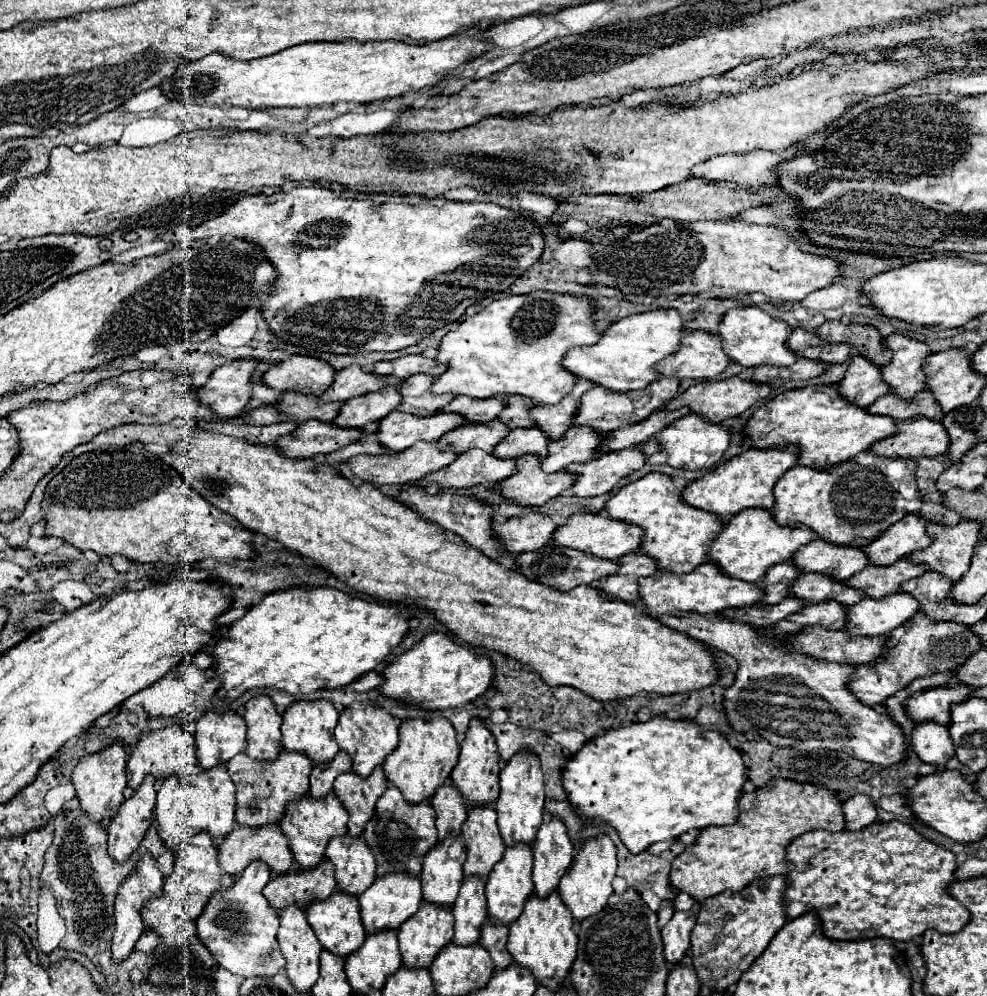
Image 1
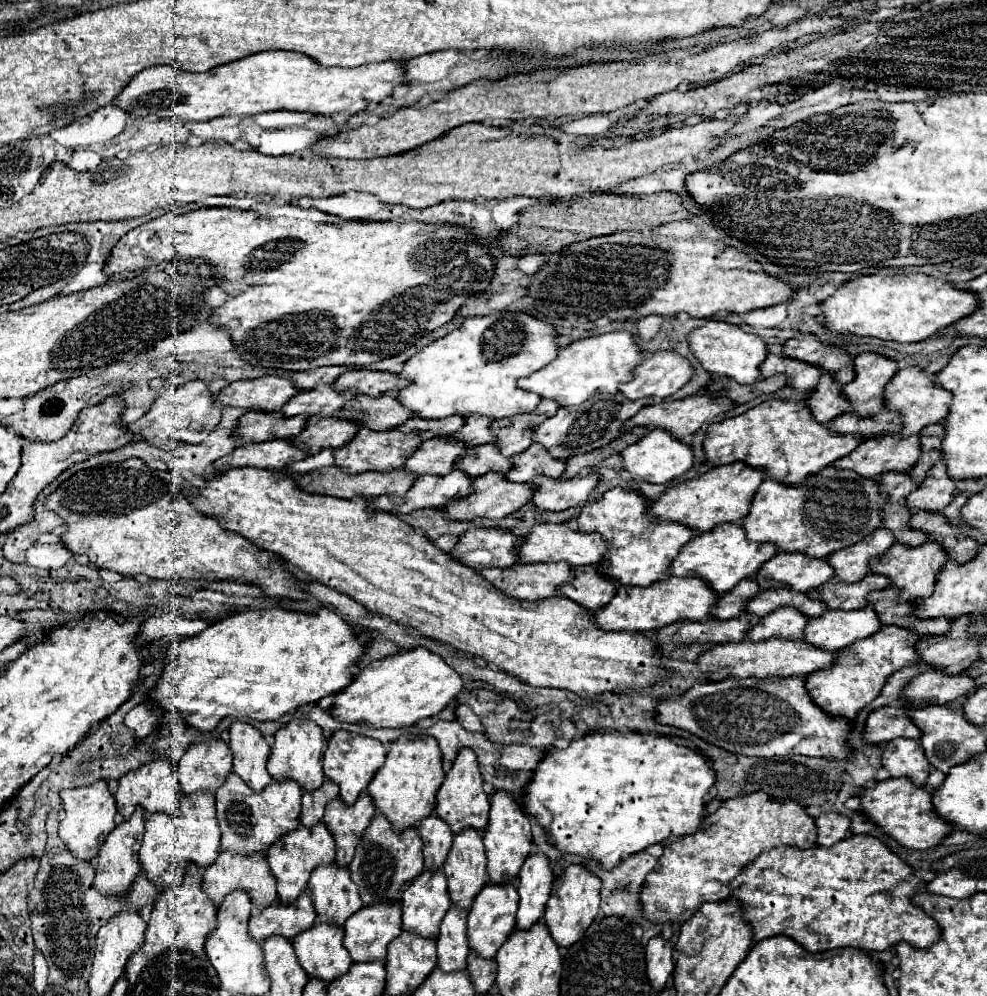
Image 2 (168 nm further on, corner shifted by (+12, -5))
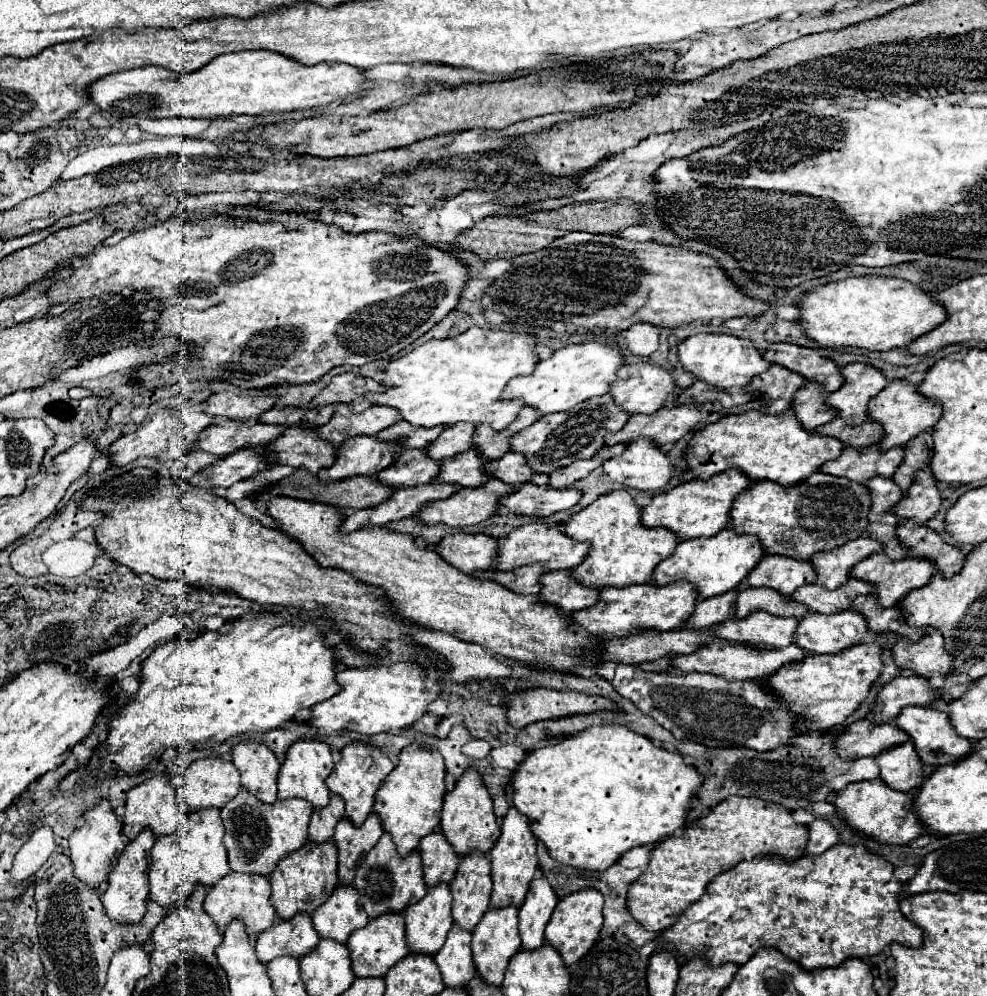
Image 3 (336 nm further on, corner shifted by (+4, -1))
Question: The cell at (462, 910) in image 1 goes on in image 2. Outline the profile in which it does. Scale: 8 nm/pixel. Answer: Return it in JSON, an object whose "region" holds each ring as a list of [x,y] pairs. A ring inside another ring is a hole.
{"region":[[[451,905],[441,921],[437,939],[437,965],[443,971],[457,971],[465,967],[469,955],[467,913],[467,909],[457,909],[457,905]]]}

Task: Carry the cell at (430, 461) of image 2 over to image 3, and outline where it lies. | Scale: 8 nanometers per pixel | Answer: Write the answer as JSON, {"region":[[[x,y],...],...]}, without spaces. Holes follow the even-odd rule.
{"region":[[[405,449],[383,473],[377,473],[375,479],[391,489],[397,487],[415,487],[431,483],[439,473],[439,463],[431,461],[425,449]]]}

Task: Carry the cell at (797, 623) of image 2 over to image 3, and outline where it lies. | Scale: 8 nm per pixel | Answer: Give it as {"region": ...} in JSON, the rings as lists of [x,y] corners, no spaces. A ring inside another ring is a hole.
{"region":[[[763,611],[751,613],[745,619],[729,619],[713,629],[713,635],[731,643],[747,643],[759,649],[781,649],[791,645],[797,619],[775,617]]]}

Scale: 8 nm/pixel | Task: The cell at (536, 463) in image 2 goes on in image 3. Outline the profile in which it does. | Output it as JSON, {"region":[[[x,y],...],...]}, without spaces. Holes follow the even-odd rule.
{"region":[[[505,453],[499,461],[491,461],[485,465],[485,473],[489,473],[495,479],[501,479],[509,485],[521,485],[521,483],[533,483],[533,485],[547,485],[547,475],[533,473],[525,457],[521,453]]]}

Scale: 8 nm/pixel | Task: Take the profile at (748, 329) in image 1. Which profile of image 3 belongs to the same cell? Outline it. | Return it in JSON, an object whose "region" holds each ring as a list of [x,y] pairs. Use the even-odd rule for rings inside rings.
{"region":[[[709,333],[693,335],[681,341],[677,347],[677,359],[687,373],[715,389],[745,387],[753,377],[765,373],[771,365],[763,359],[763,353],[755,349],[753,341],[739,339],[733,335],[709,335]]]}

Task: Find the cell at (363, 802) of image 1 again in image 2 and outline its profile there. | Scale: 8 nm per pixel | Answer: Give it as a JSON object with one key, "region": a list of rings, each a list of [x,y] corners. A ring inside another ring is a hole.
{"region":[[[361,793],[355,805],[347,805],[339,797],[331,801],[331,805],[327,805],[323,821],[337,843],[337,865],[345,867],[351,863],[355,845],[359,843],[365,827],[371,823],[373,817],[375,805],[367,793]]]}

